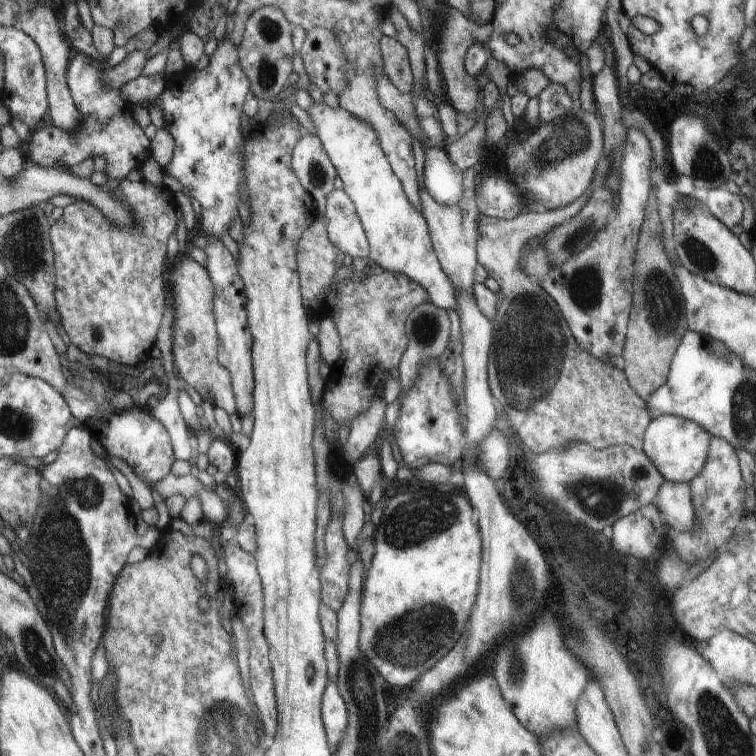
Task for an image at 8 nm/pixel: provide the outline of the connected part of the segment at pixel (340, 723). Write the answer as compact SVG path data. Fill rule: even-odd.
M335 682L329 684L325 688L325 692L323 692L321 716L323 716L323 724L325 724L325 732L327 732L329 744L333 744L333 746L339 744L339 740L343 740L343 732L349 726L345 710L347 710L347 706L345 706L343 698L339 698Z

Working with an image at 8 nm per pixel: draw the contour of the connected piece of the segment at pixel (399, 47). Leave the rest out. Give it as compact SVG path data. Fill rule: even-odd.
M391 36L381 38L381 52L385 62L385 76L405 94L415 88L415 76L407 48Z

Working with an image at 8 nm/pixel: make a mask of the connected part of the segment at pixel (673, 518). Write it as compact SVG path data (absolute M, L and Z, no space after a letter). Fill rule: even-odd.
M671 480L661 482L655 496L655 508L663 514L665 522L671 526L673 532L693 530L697 526L691 498L693 496L689 484L671 482Z

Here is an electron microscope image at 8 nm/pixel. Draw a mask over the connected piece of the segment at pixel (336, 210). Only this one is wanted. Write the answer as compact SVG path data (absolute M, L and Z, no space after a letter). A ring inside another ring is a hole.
M343 188L329 192L321 216L327 220L325 230L333 246L337 246L343 254L349 254L351 258L367 258L369 240L363 232L355 202L347 196Z

